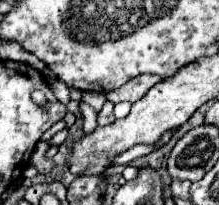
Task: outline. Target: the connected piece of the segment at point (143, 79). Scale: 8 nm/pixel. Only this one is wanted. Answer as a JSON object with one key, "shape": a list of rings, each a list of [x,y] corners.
{"shape":[[[141,74],[133,80],[129,80],[127,84],[123,84],[121,88],[113,90],[113,92],[107,92],[105,98],[111,102],[111,104],[119,104],[119,102],[129,102],[129,104],[135,104],[139,98],[145,96],[145,92],[157,84],[161,78],[159,76],[153,76],[153,74]]]}

